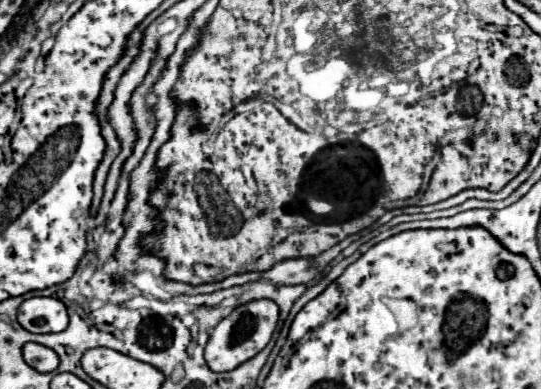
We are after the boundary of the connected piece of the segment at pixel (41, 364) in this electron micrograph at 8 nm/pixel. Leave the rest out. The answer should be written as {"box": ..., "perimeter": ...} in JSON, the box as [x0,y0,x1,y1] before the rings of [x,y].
{"box":[23,342,59,372],"perimeter":[[[29,342],[23,348],[23,356],[25,356],[25,362],[29,362],[29,366],[33,366],[39,372],[53,372],[59,366],[59,356],[55,354],[55,350],[43,344]]]}

